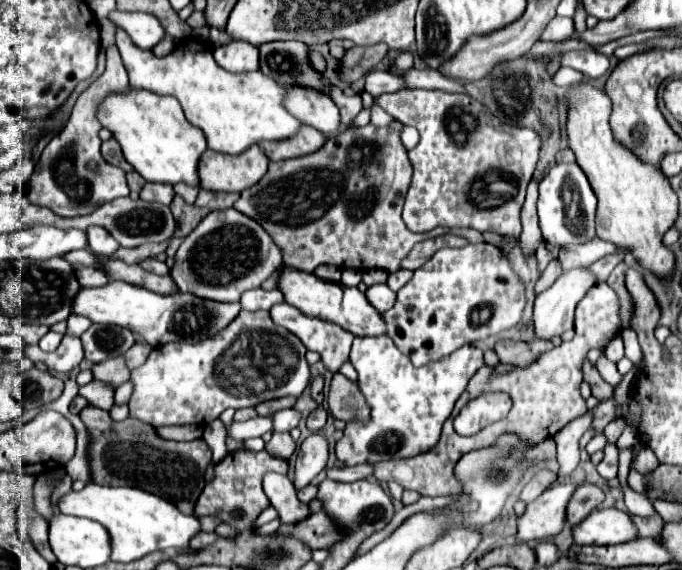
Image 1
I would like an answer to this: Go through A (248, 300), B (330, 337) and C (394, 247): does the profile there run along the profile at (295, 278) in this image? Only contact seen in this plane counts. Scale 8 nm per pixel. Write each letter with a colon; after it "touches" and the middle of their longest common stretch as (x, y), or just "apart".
A: touches (281, 293)
B: touches (319, 318)
C: touches (298, 268)

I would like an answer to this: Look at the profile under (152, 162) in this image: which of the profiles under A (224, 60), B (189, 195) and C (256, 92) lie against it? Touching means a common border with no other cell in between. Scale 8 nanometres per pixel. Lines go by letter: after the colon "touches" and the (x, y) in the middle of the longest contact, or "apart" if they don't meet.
A: apart
B: touches (186, 183)
C: touches (181, 110)

